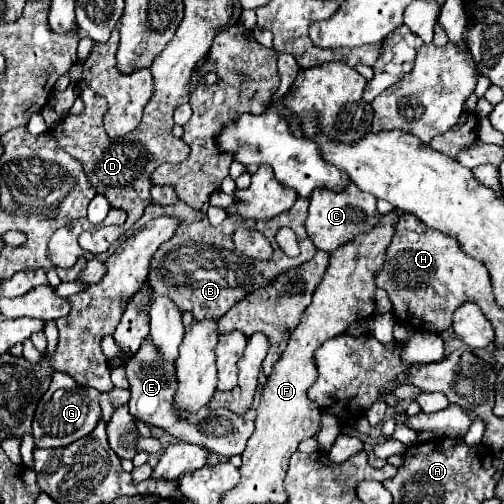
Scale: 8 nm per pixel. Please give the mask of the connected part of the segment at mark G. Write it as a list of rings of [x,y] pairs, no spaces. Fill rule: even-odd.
[[[53,373],[53,381],[49,391],[41,397],[35,419],[33,419],[33,437],[37,449],[55,449],[71,445],[73,441],[89,435],[101,417],[99,407],[99,393],[95,389],[79,387],[71,377],[65,373]]]

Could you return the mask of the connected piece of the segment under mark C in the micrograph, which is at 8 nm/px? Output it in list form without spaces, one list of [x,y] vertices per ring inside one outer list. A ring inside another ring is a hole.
[[[353,183],[343,193],[335,193],[325,187],[315,189],[309,197],[309,211],[307,211],[307,219],[305,219],[307,233],[313,239],[315,247],[319,247],[327,253],[333,253],[337,247],[345,245],[355,235],[367,233],[377,223],[377,217],[379,217],[375,201],[377,199],[373,195],[359,191]]]

